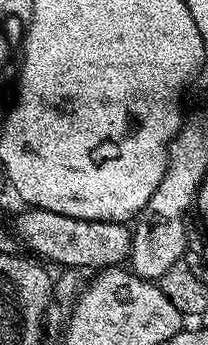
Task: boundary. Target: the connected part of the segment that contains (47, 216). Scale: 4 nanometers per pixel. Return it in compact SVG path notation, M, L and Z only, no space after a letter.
M35 207L23 211L25 213L16 221L16 229L21 239L33 249L31 252L45 262L64 265L60 267L68 271L99 271L123 266L131 258L132 229L123 221L79 221L70 215L58 215Z

